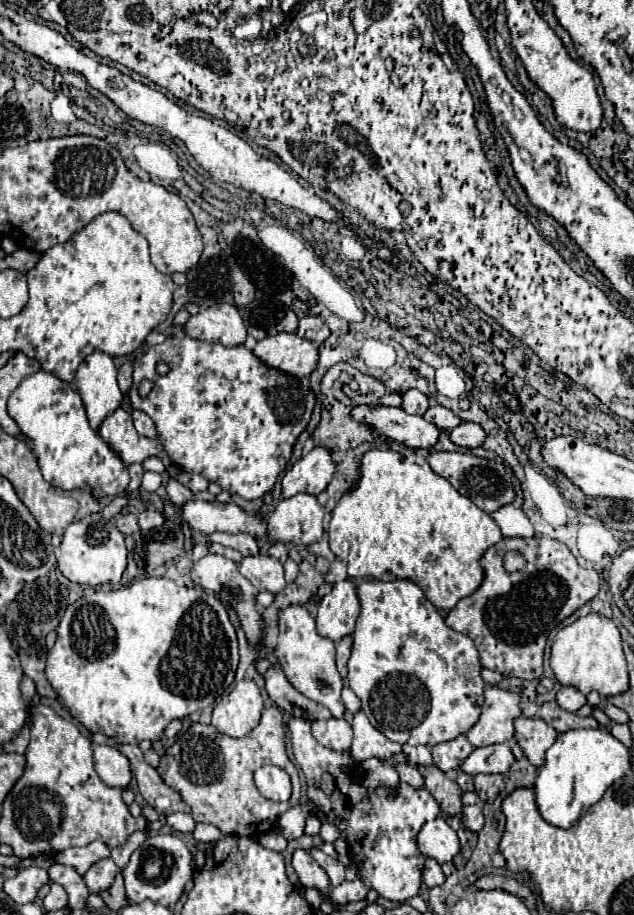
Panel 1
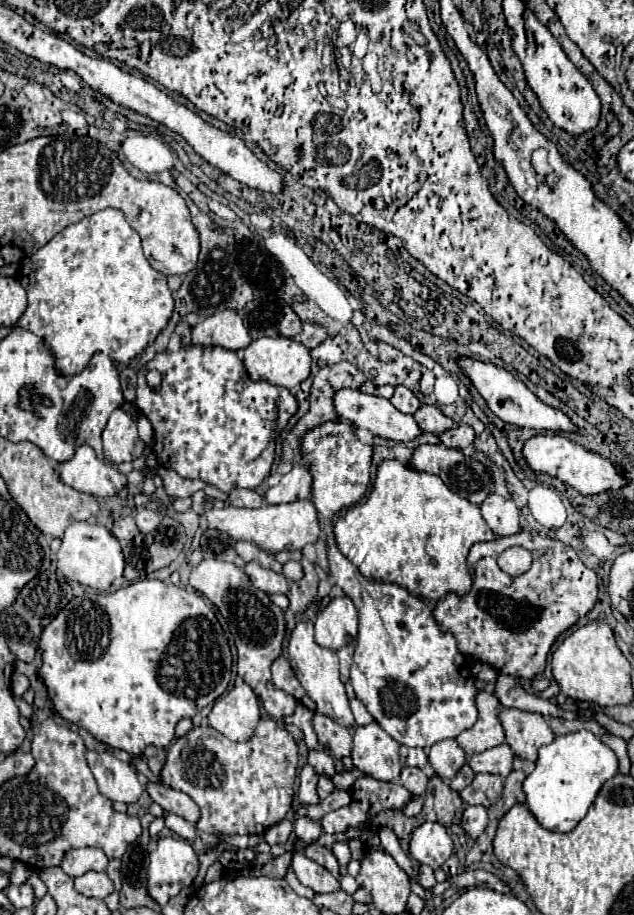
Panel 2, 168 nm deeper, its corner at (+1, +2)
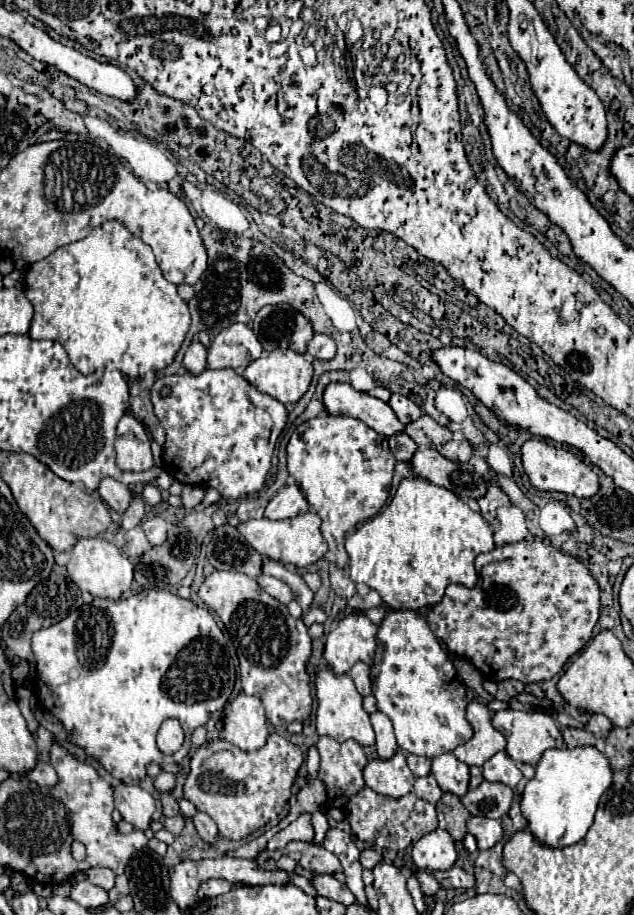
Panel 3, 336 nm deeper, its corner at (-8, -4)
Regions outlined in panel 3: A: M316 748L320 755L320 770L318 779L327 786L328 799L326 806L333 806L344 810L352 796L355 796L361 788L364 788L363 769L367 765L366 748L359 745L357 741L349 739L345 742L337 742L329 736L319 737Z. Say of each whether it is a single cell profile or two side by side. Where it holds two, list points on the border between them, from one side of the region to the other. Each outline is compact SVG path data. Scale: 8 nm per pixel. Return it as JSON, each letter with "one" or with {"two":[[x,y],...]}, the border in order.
{"A":"one"}

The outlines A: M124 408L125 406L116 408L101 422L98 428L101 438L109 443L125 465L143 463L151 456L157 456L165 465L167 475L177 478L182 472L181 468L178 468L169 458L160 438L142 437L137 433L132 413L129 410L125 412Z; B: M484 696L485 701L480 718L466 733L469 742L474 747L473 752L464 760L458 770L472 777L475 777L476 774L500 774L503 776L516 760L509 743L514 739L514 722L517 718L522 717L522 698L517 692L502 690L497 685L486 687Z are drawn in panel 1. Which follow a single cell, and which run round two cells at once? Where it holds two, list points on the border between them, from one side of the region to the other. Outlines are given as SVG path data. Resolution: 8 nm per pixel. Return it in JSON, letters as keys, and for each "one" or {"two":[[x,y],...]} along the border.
{"A":"one","B":{"two":[[508,743],[491,743],[474,748]]}}

